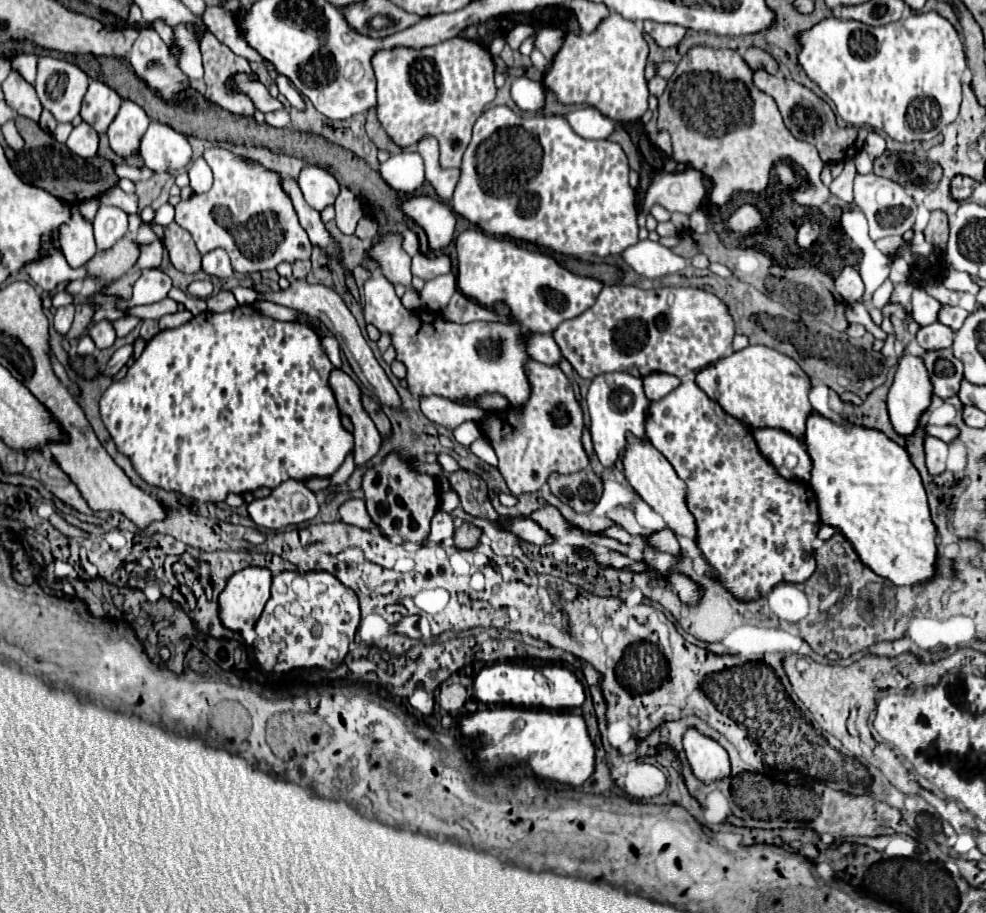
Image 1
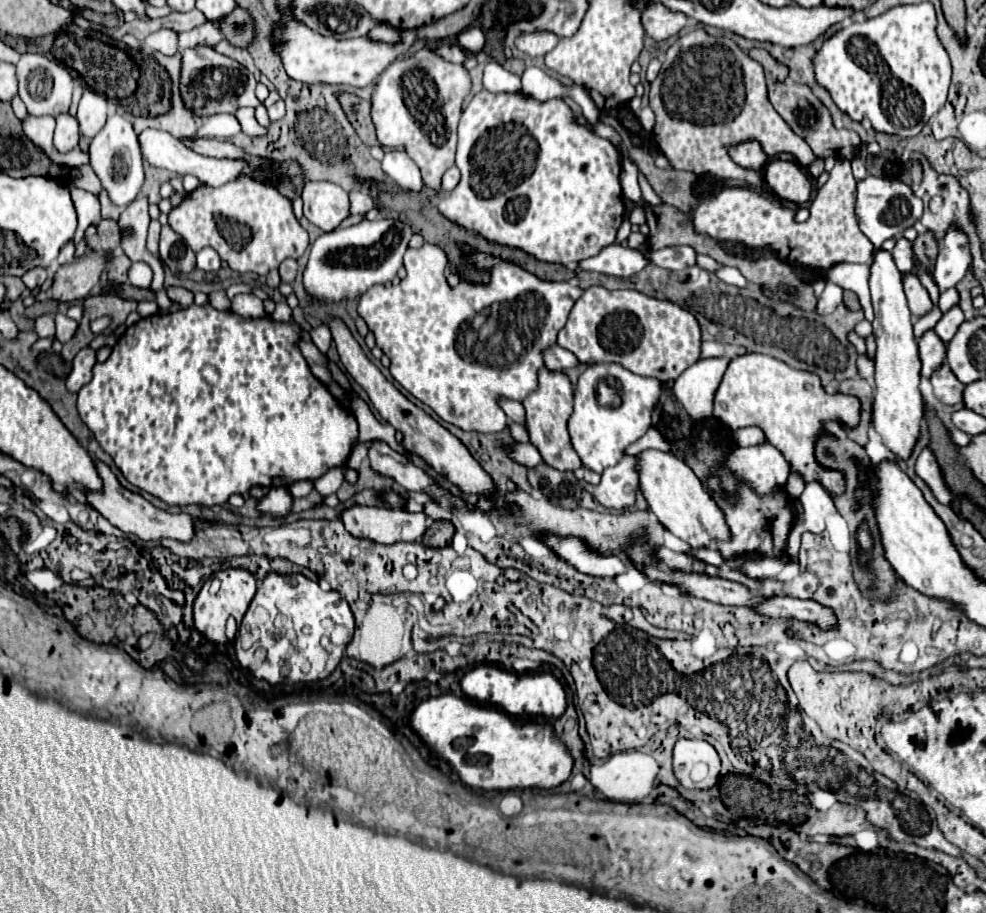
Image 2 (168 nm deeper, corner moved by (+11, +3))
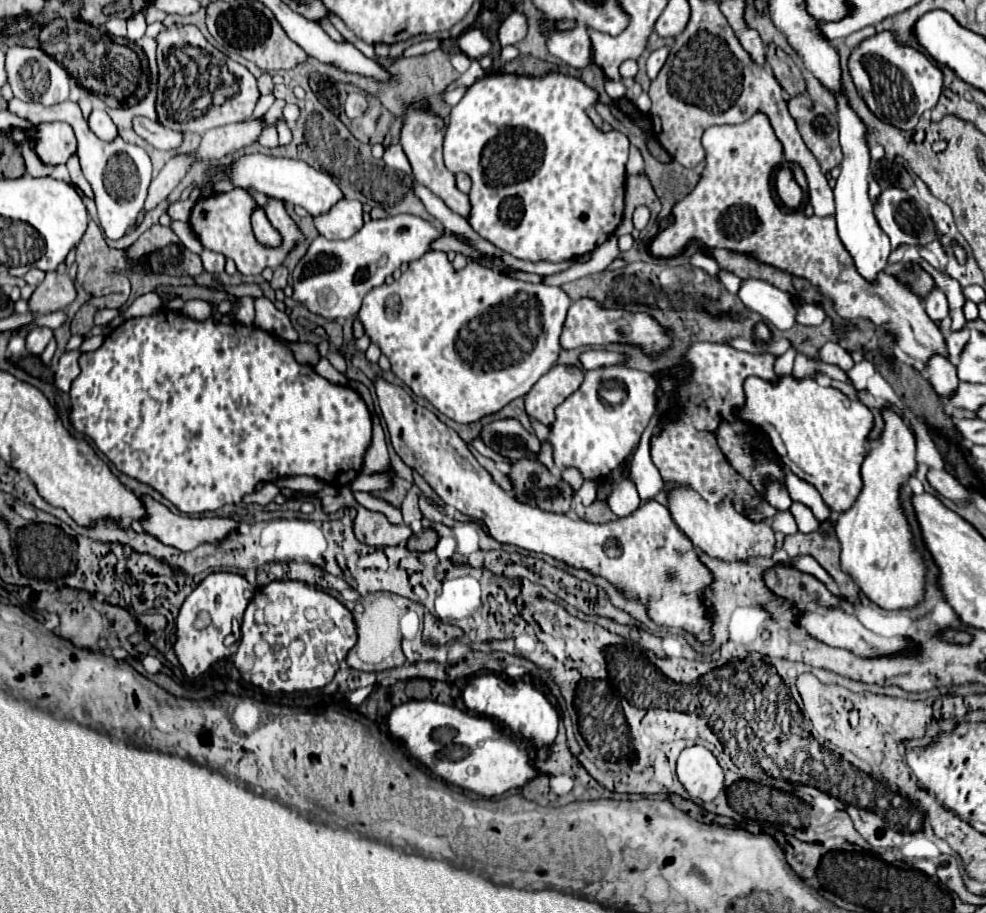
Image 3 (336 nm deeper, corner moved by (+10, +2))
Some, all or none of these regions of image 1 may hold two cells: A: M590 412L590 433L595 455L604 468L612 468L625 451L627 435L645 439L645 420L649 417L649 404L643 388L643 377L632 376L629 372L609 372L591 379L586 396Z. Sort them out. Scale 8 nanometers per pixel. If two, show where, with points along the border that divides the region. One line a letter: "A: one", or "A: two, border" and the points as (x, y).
A: one

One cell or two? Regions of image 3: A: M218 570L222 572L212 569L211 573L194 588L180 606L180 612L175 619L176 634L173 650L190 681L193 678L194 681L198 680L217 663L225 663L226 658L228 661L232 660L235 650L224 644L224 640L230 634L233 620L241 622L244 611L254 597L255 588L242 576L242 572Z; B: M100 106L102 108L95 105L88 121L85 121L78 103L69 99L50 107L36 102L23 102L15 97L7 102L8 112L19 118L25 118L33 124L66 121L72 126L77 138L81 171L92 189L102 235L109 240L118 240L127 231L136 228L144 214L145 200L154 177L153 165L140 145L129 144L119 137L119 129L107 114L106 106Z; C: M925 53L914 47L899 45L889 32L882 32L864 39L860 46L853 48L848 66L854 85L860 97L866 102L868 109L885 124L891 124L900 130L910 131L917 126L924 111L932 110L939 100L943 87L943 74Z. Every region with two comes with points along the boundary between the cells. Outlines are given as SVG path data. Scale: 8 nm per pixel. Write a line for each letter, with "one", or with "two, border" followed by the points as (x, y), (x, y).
A: one
B: two, border (87, 121), (86, 125), (100, 139), (112, 141), (118, 137)
C: one

